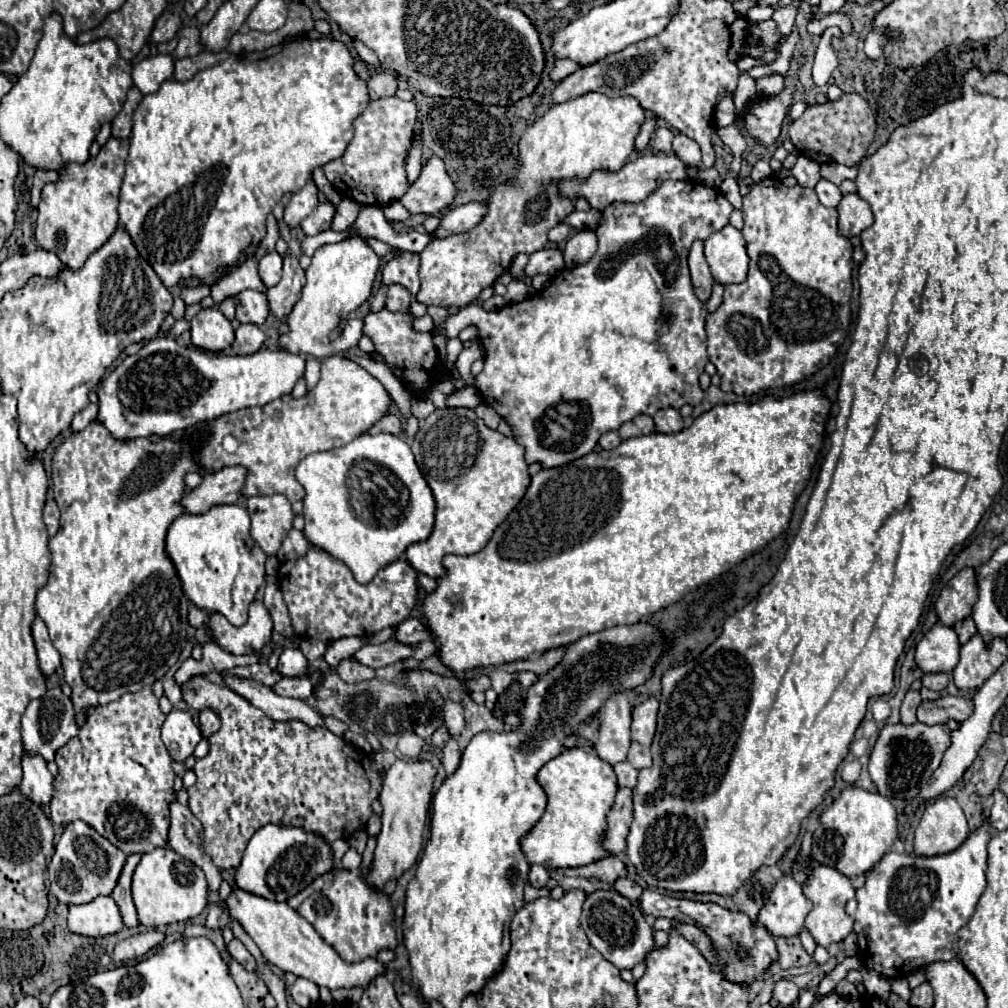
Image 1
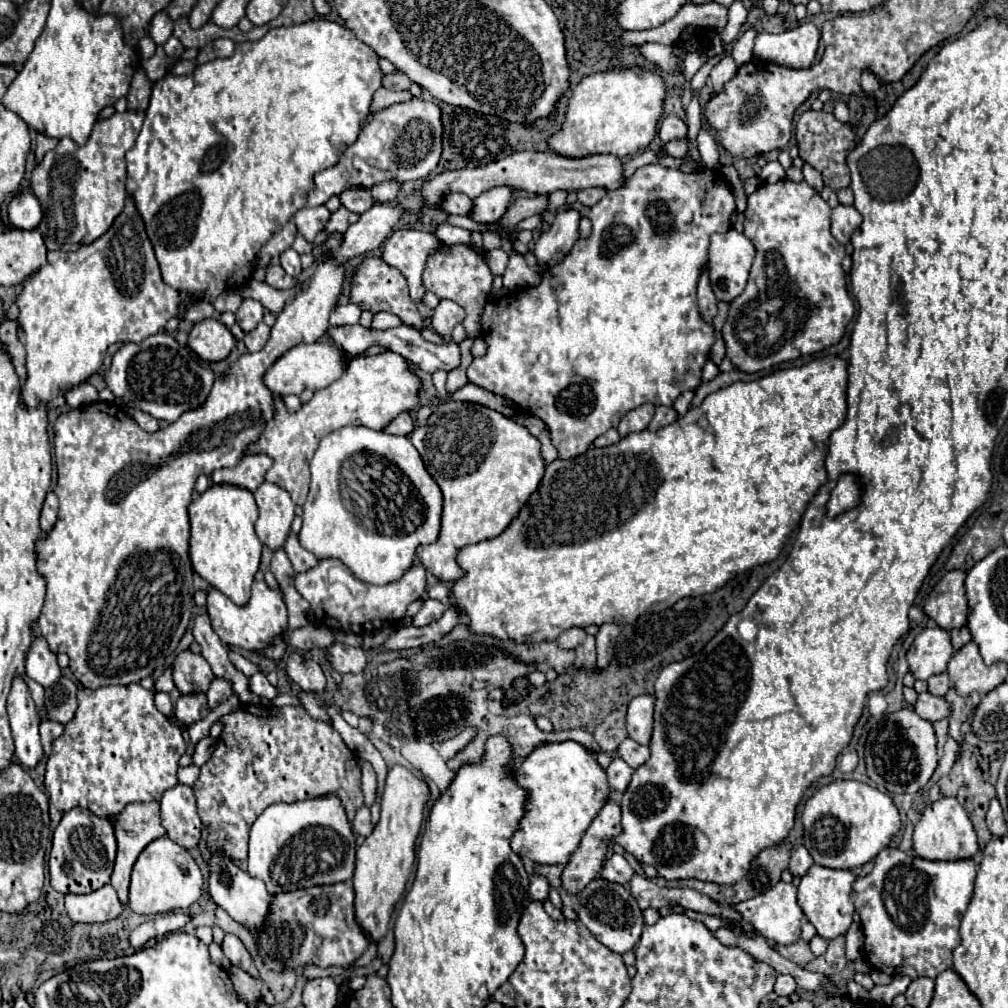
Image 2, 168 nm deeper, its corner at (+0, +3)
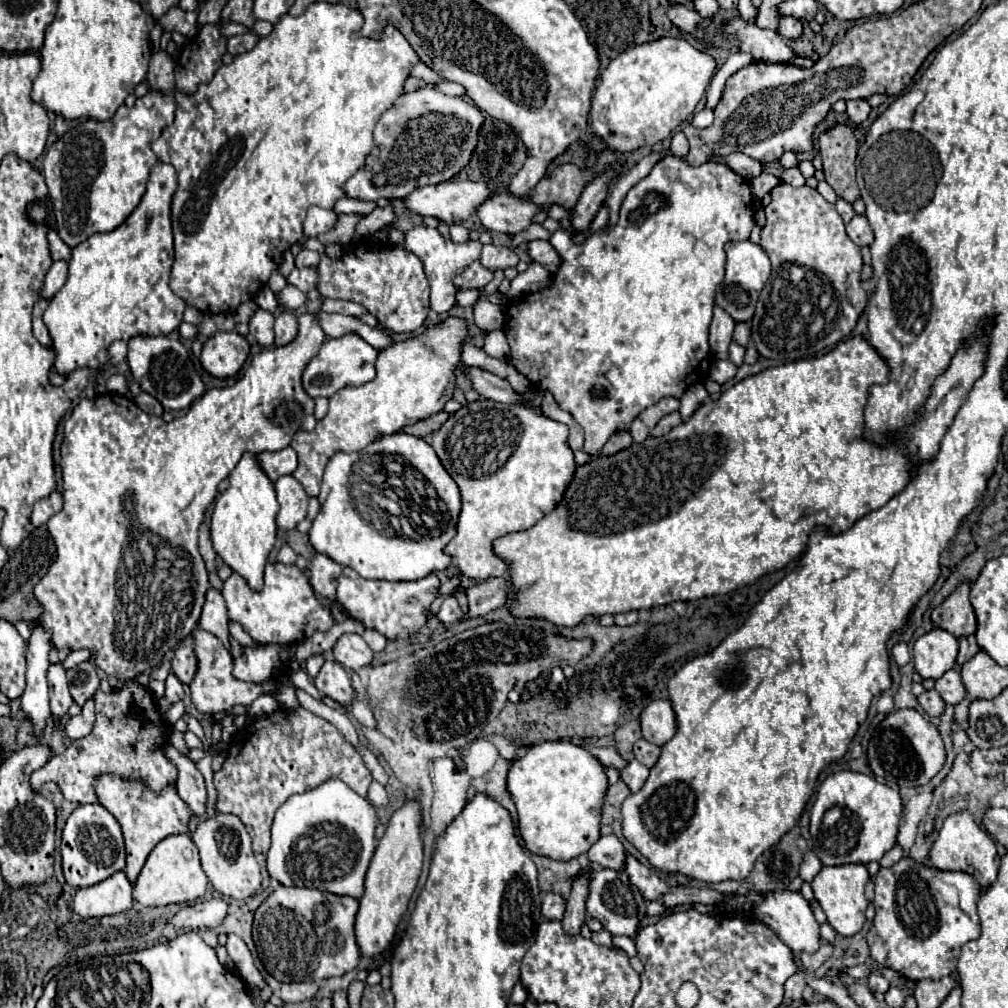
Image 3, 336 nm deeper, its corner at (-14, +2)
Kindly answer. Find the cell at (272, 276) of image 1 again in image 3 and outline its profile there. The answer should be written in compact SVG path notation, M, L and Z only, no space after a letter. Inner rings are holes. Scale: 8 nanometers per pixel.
M356 244L356 250L346 250L340 260L330 260L322 256L318 268L294 268L288 278L288 284L296 286L302 292L308 292L320 286L324 298L342 298L360 302L370 314L374 314L382 328L390 332L414 332L422 326L428 316L428 280L422 268L422 262L404 248L386 246L386 248L368 248L368 244Z

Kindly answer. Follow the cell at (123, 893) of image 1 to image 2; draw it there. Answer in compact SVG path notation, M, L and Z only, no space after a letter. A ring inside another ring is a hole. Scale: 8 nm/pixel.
M150 801L150 803L130 803L124 807L124 811L120 811L118 815L112 817L112 825L114 825L114 833L116 833L116 843L118 843L118 853L116 853L116 865L114 865L114 873L112 873L112 887L118 891L118 897L122 903L128 903L128 885L130 885L130 873L132 867L136 863L136 857L140 855L140 851L152 843L158 837L166 835L166 829L160 823L160 803L158 801Z

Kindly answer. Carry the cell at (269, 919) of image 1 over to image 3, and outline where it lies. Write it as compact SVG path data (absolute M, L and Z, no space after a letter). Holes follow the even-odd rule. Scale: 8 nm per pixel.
M218 814L214 818L200 820L192 840L200 850L202 868L206 872L206 876L210 878L210 884L220 894L224 894L228 898L236 898L236 900L246 900L246 898L254 896L258 890L262 890L260 866L252 854L250 836L238 816Z

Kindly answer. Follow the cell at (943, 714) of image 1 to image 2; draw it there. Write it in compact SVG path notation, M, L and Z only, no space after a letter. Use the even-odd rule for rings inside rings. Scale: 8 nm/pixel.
M926 691L926 693L918 695L918 701L914 703L914 711L922 719L934 723L934 721L944 719L944 717L950 715L950 703L944 697L936 697L936 695L932 695L932 693Z

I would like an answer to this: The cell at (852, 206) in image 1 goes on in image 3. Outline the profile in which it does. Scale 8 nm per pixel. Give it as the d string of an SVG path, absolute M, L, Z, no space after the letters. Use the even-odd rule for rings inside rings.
M856 214L856 216L846 224L846 232L848 232L850 240L852 240L854 244L858 244L858 246L870 246L872 240L874 240L870 222L866 220L866 216L860 216L860 214Z

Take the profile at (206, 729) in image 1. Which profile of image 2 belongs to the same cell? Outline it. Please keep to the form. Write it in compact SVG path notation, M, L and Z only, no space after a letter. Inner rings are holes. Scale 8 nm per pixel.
M214 677L210 687L208 687L208 707L214 709L218 703L226 701L232 695L232 681L224 679L224 677Z

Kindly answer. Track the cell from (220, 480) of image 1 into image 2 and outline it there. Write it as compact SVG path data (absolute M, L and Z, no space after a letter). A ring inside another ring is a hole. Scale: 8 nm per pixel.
M264 453L260 455L246 455L236 467L218 469L212 473L212 483L230 483L250 491L256 491L258 485L264 481L266 471L272 467L272 459Z

